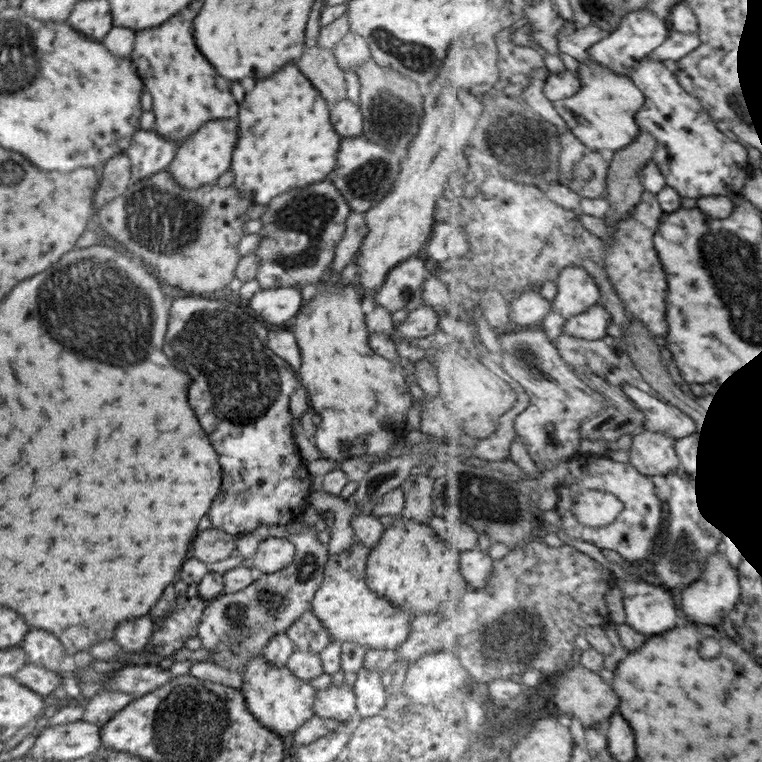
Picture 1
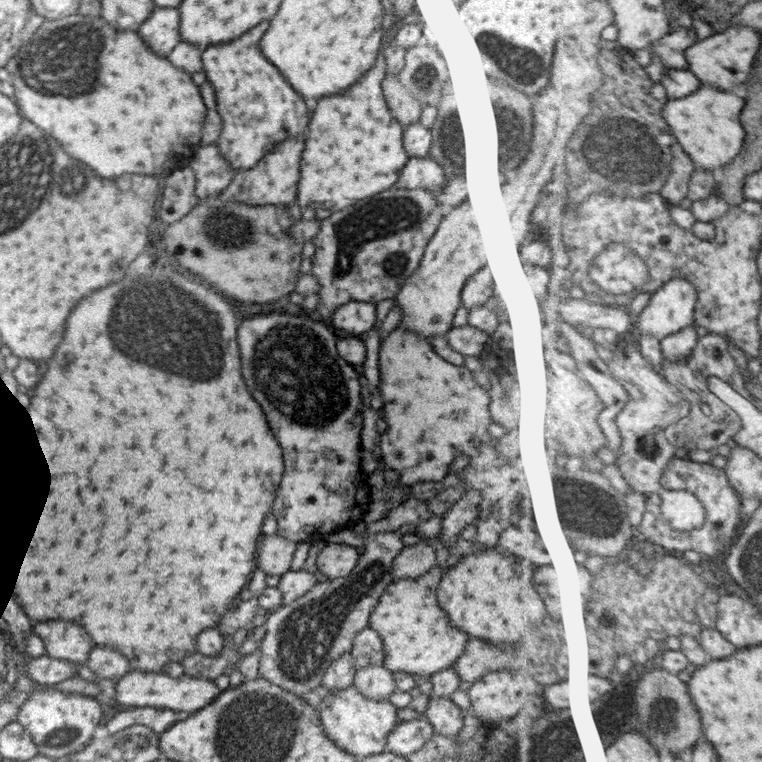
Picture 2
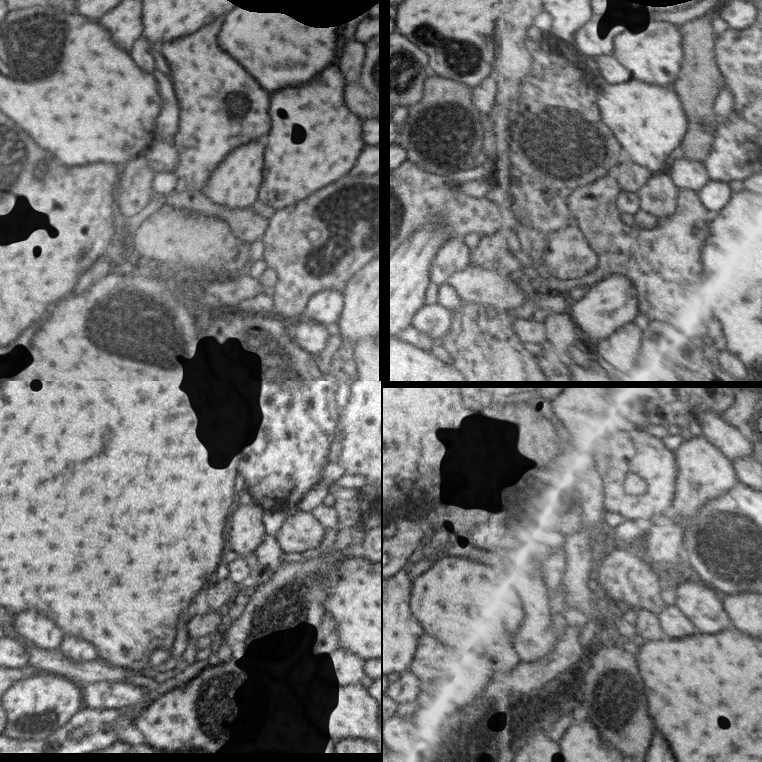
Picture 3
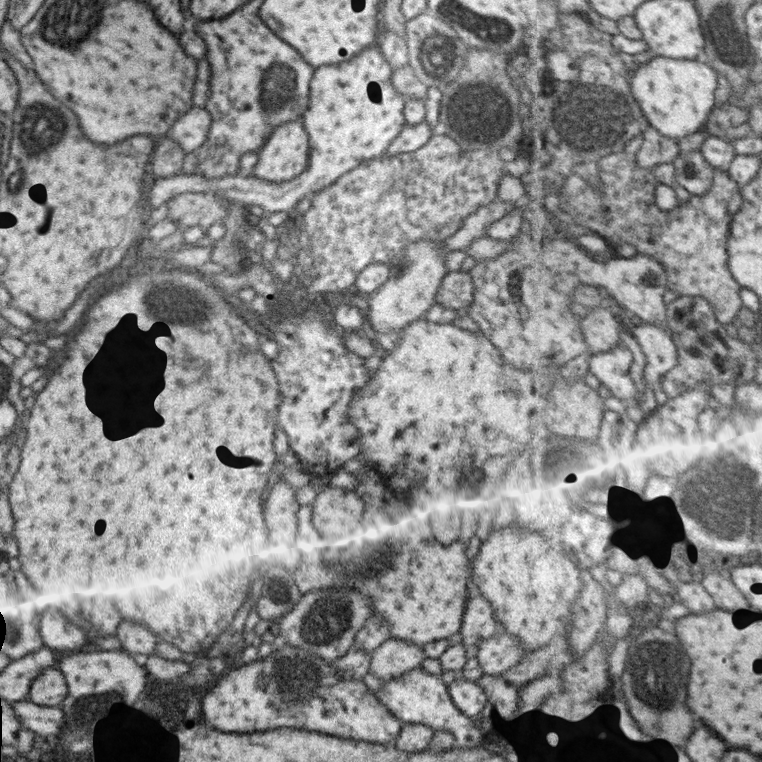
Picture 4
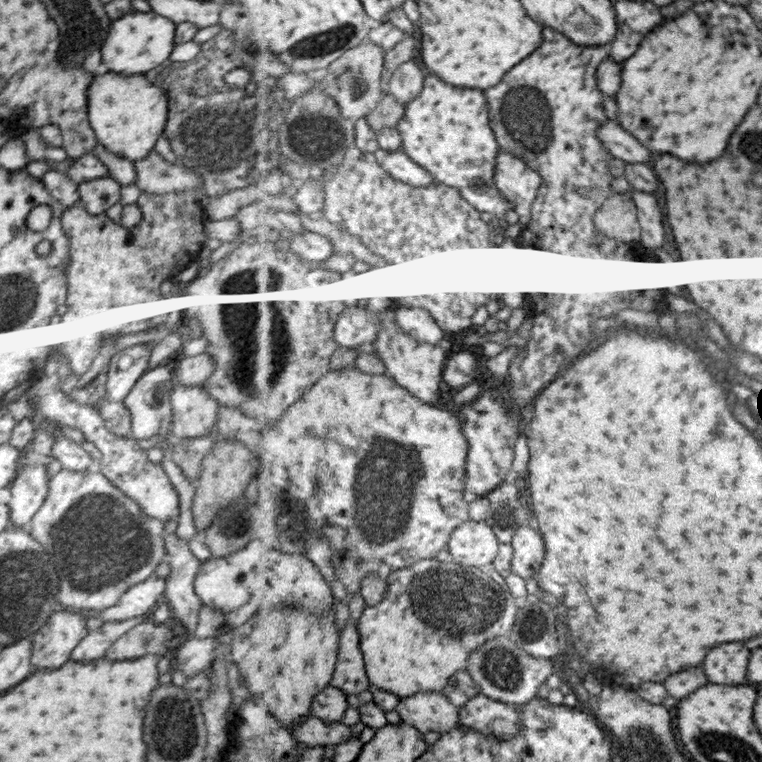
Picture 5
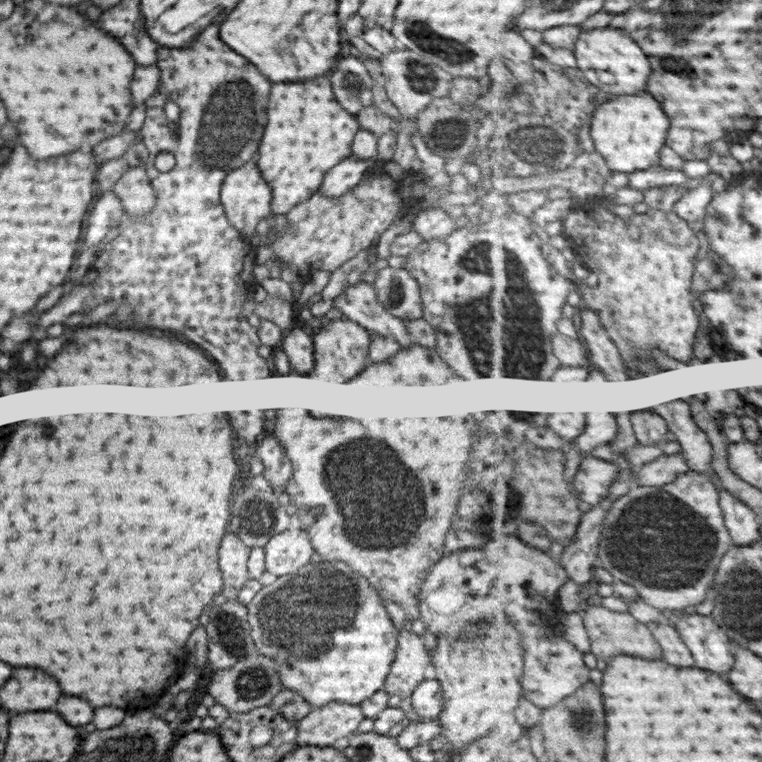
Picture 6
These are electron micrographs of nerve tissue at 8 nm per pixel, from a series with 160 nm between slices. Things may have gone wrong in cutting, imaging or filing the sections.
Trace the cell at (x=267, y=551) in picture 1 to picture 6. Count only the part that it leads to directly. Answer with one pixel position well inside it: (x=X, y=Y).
(x=290, y=551)

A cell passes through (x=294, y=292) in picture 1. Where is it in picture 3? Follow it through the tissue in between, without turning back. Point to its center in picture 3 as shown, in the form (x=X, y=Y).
(x=324, y=307)

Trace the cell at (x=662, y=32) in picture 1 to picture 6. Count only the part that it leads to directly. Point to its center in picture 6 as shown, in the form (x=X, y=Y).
(x=612, y=59)

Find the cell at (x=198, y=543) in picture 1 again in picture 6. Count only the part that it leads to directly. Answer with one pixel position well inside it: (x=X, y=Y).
(x=233, y=554)

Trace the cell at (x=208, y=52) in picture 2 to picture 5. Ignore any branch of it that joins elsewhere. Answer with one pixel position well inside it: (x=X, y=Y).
(x=546, y=112)

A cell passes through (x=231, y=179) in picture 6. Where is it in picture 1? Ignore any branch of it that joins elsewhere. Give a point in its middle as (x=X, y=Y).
(x=206, y=154)

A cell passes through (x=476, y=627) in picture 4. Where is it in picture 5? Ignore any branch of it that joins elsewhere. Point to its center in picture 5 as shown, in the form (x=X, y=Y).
(x=350, y=674)

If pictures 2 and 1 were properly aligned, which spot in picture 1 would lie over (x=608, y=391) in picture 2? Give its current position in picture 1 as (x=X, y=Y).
(x=509, y=387)

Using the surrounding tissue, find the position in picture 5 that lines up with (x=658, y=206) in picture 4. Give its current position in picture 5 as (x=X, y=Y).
(x=141, y=224)

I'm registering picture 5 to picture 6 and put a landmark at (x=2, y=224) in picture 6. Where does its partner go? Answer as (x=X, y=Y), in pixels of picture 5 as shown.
(x=757, y=229)

